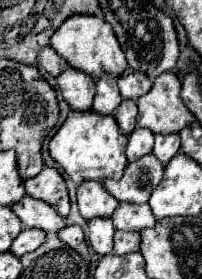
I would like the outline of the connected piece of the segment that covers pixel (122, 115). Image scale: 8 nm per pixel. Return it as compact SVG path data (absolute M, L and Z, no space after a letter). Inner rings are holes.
M122 100L120 108L118 108L116 114L114 114L120 132L124 132L126 136L128 136L130 132L134 132L134 128L136 128L136 116L138 116L136 102L134 102L134 100Z

